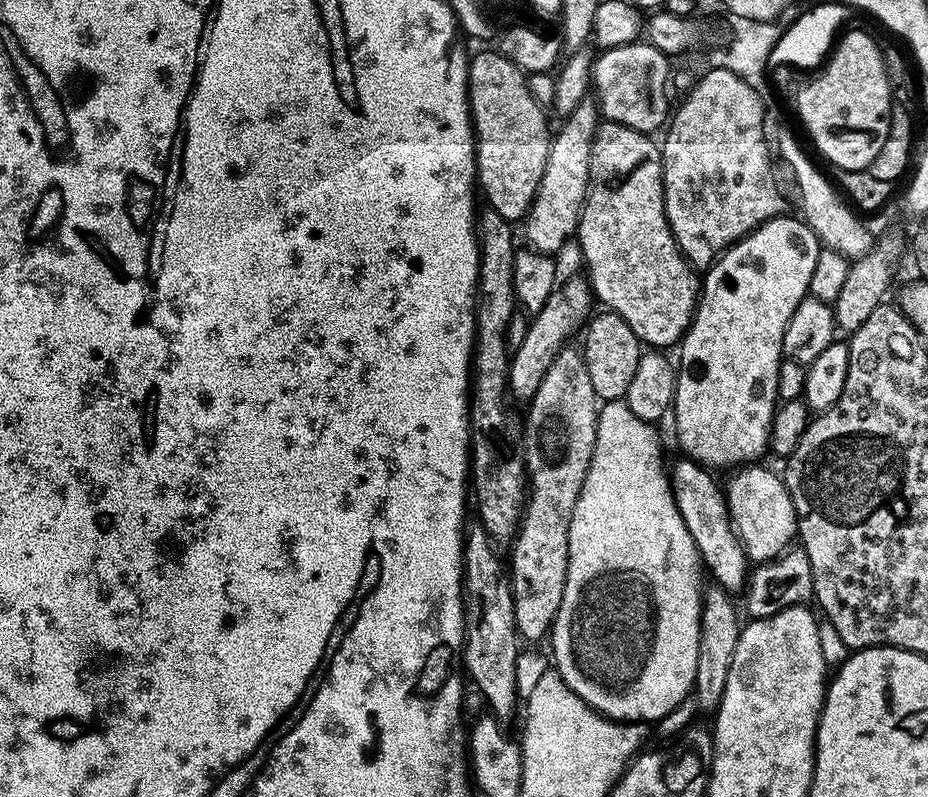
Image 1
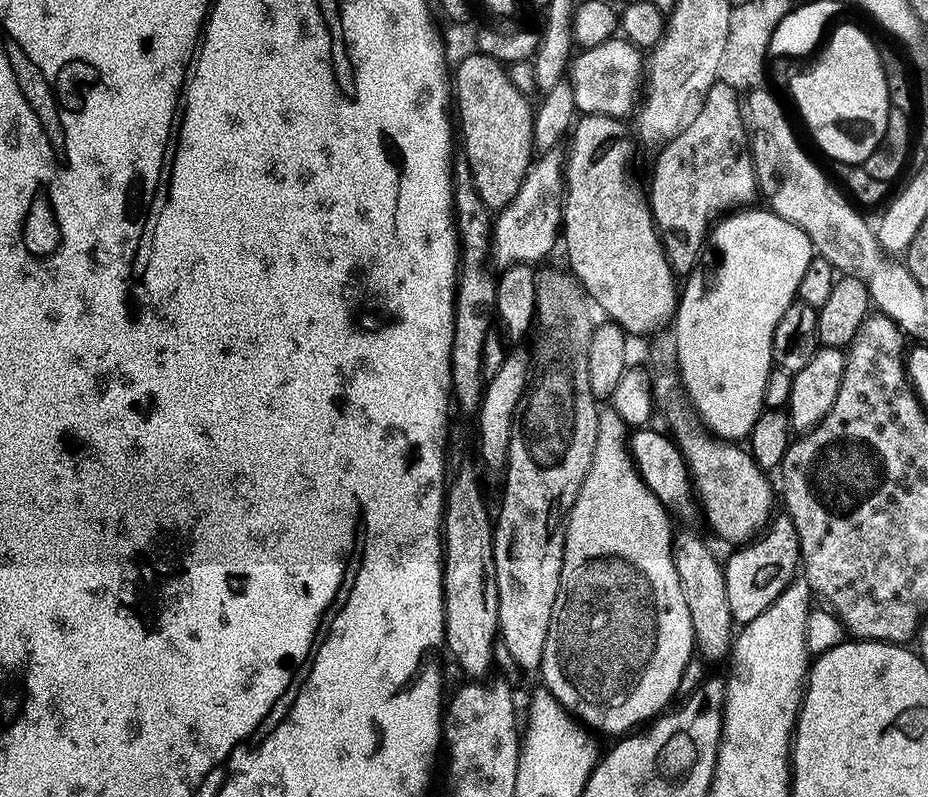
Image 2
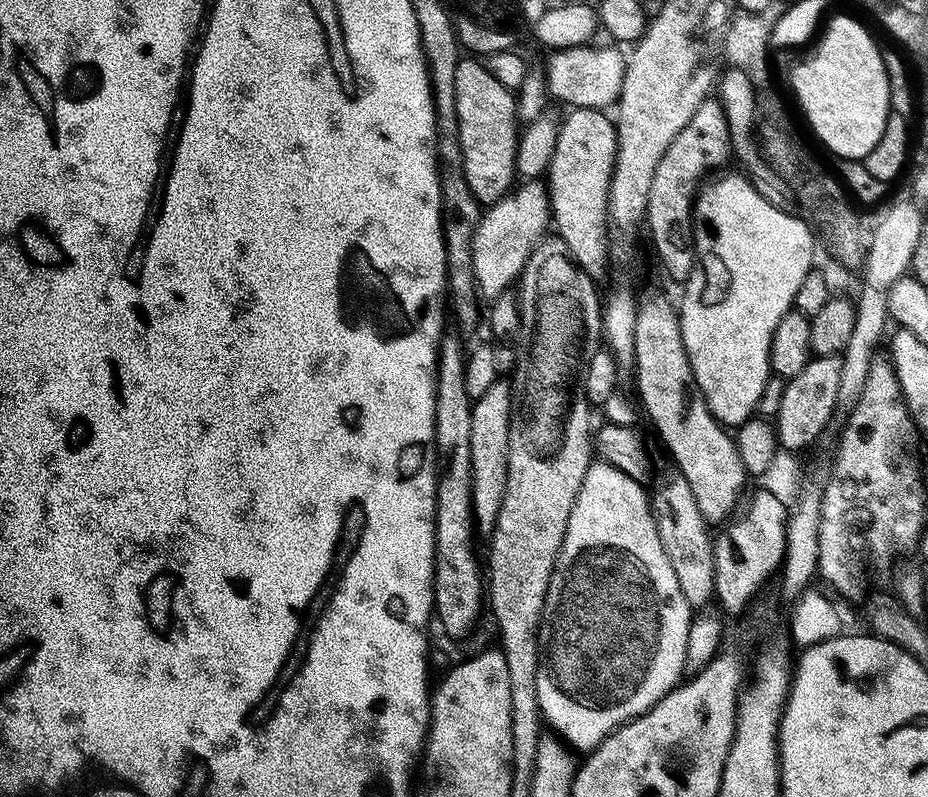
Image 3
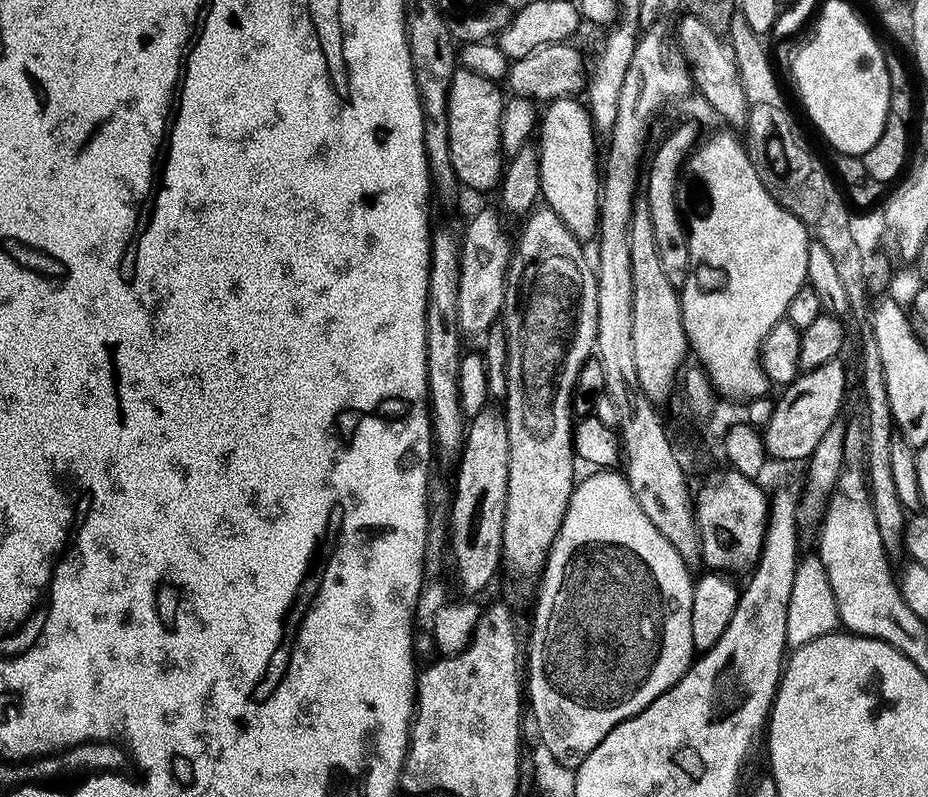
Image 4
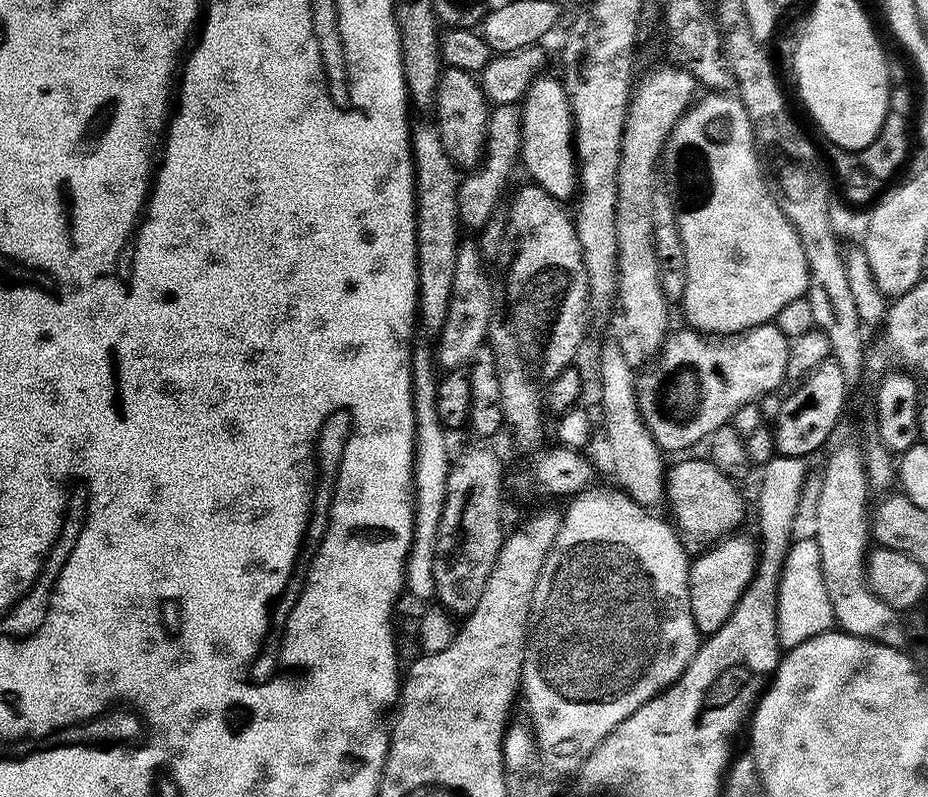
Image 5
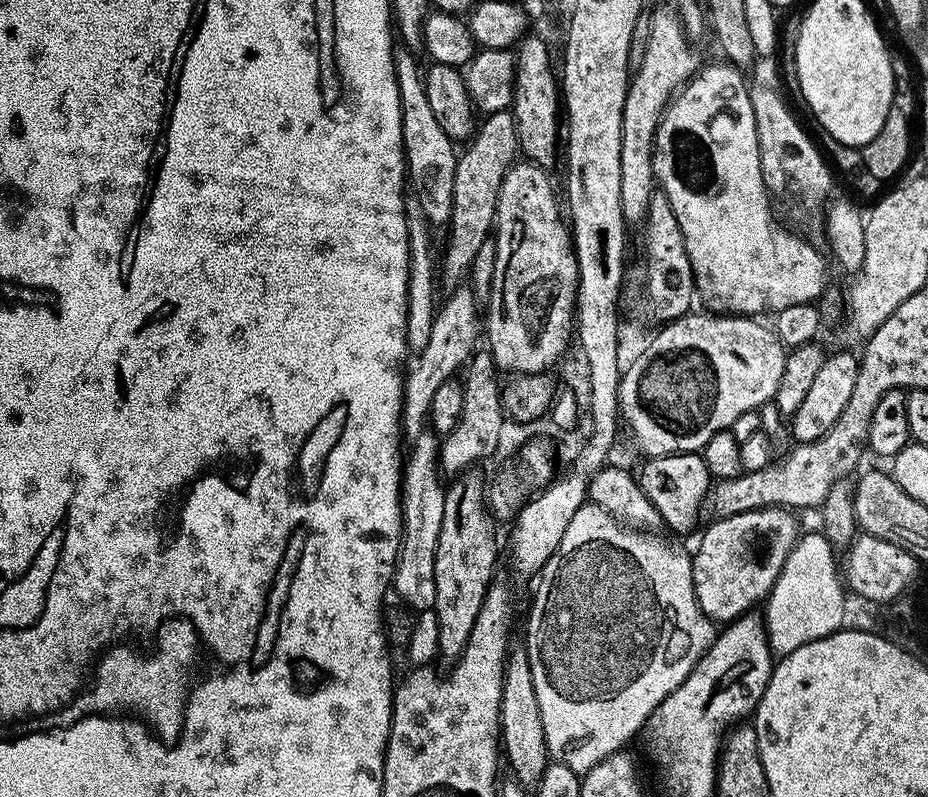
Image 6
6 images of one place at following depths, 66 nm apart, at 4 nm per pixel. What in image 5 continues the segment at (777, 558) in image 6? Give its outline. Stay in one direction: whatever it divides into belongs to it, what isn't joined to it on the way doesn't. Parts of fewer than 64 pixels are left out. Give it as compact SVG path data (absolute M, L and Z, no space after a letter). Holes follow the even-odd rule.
M733 534L716 541L710 548L703 549L700 556L688 565L688 597L690 610L694 618L694 626L701 637L707 638L724 625L726 618L734 610L738 598L751 582L752 575L756 573L758 559L758 544L755 539L748 536Z

